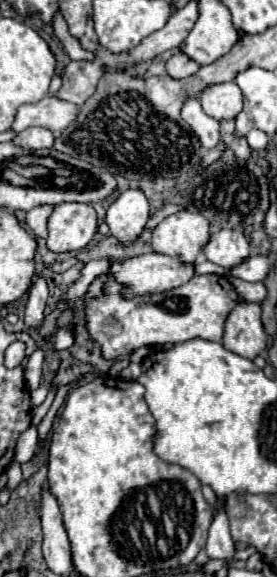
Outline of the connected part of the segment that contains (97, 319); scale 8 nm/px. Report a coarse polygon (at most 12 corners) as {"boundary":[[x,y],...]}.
{"boundary":[[106,274],[82,296],[110,362],[142,346],[220,342],[240,302],[216,274],[122,300]]}

